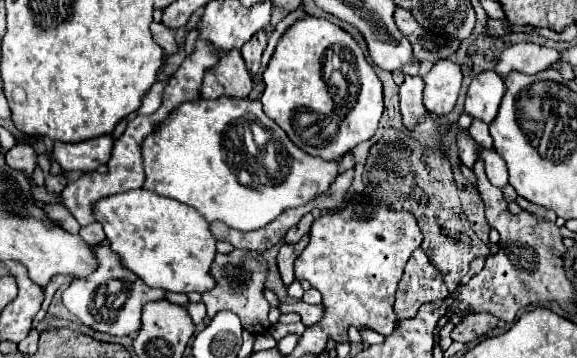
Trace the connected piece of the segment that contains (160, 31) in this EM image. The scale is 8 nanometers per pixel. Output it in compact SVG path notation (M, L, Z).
M153 22L149 30L151 30L151 36L153 36L155 44L159 44L163 48L165 56L175 54L177 42L175 42L175 32L171 28L165 28L161 22Z

